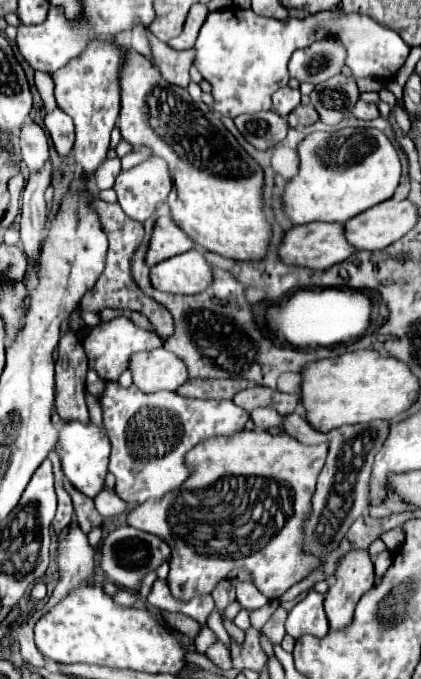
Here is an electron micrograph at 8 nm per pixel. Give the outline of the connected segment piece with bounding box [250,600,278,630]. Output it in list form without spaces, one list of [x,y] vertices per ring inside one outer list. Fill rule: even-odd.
[[[270,600],[266,606],[262,606],[260,610],[252,610],[250,612],[250,622],[252,622],[252,628],[256,630],[262,630],[262,626],[268,622],[268,618],[272,616],[272,612],[278,608],[278,602],[276,600]]]

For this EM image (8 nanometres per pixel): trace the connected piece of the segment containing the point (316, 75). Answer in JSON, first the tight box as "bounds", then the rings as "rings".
{"bounds":[288,36,346,84],"rings":[[[330,36],[330,40],[316,40],[308,48],[296,50],[288,62],[290,78],[298,82],[320,84],[328,78],[340,74],[342,66],[346,64],[346,48]]]}

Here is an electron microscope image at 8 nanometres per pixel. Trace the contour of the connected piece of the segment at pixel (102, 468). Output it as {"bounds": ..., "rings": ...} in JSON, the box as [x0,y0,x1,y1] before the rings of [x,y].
{"bounds":[58,422,110,498],"rings":[[[70,422],[60,428],[58,444],[62,446],[62,468],[66,478],[72,482],[76,490],[94,498],[104,490],[104,478],[108,474],[108,456],[110,456],[110,440],[104,428],[96,428],[94,424]]]}

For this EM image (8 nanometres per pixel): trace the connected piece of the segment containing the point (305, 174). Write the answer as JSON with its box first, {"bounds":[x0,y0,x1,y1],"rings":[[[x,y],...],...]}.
{"bounds":[282,128,402,226],"rings":[[[342,128],[336,132],[312,132],[298,144],[298,158],[300,158],[298,174],[286,182],[282,194],[284,214],[294,226],[316,220],[344,224],[352,216],[388,200],[394,194],[402,174],[396,148],[376,128]]]}

